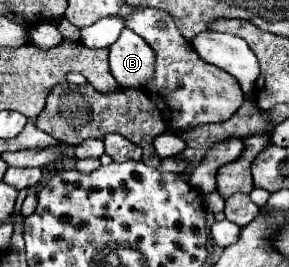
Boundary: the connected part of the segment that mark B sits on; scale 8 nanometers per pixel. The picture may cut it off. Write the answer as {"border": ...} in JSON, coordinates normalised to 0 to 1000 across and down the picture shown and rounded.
{"border":[[[426,105],[405,157],[377,180],[384,277],[398,285],[419,330],[488,330],[529,292],[529,210],[536,195],[488,135],[474,135],[446,105]]]}

